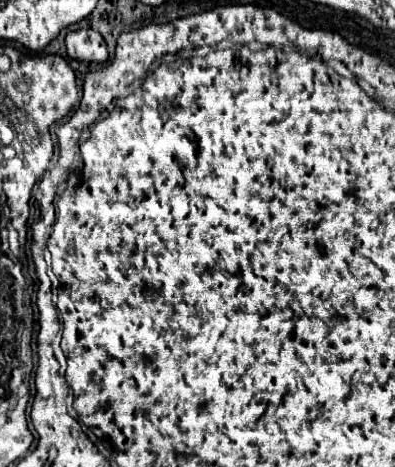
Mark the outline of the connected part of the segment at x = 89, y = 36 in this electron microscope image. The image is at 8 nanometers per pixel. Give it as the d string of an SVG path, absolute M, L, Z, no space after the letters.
M93 29L69 31L65 37L65 43L67 43L67 55L73 59L95 61L95 63L107 61L105 39L101 37L101 33Z

